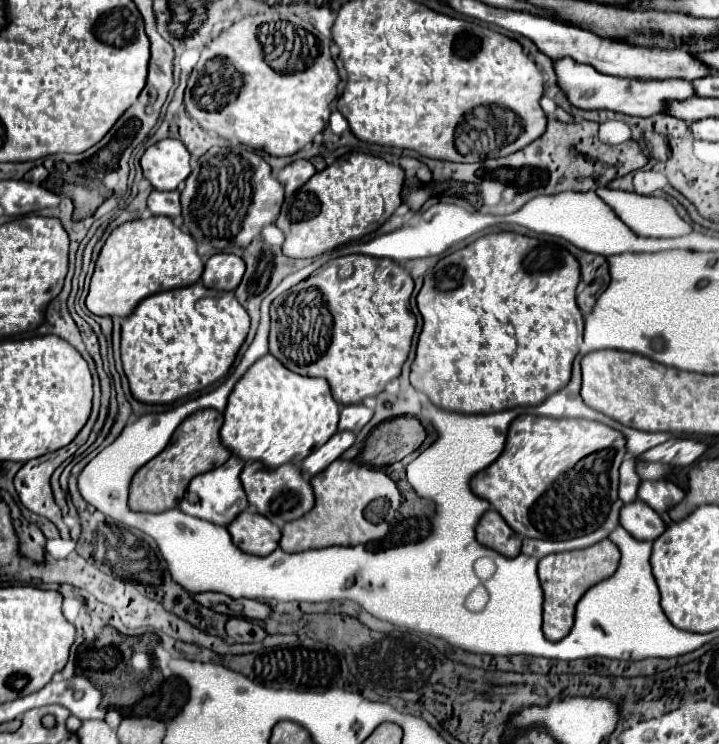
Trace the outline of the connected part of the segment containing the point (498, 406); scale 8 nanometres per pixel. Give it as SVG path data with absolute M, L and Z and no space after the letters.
M489 233L485 237L479 237L471 245L445 255L443 259L437 261L437 265L427 273L425 283L417 295L417 307L423 317L423 331L417 341L417 355L411 365L411 385L419 391L423 391L433 405L447 409L447 411L457 411L457 413L495 413L519 405L537 405L545 401L549 395L557 393L563 389L569 379L571 379L571 363L581 347L581 335L585 329L585 321L581 315L581 309L577 307L577 285L581 279L579 263L577 259L563 247L525 237L519 233Z

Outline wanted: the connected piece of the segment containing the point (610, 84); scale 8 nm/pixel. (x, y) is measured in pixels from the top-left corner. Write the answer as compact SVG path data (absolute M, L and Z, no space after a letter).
M555 59L553 69L557 73L557 85L567 95L569 103L579 109L607 109L625 115L651 117L663 111L663 101L667 99L689 99L693 97L693 85L685 79L661 79L661 83L637 83L637 79L617 79L611 75L601 75L595 67L585 63L573 63L573 59Z

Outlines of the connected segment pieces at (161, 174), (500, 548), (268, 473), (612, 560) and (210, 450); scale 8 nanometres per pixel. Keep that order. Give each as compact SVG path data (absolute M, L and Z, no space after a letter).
M161 139L143 153L141 169L155 189L175 191L191 173L189 151L179 139Z
M489 509L477 525L477 541L505 557L521 553L521 537L501 519L495 509Z
M255 461L243 467L241 483L247 493L251 505L257 507L261 515L283 527L283 523L303 517L313 507L313 489L307 479L303 479L301 469L297 465L281 465L281 467L265 467L263 463Z
M609 539L595 543L585 549L565 551L565 553L551 553L539 561L539 579L545 593L543 601L543 633L549 641L563 639L573 627L573 613L575 605L581 595L595 583L611 577L619 565L619 549Z
M201 409L189 415L181 423L181 427L177 427L177 431L173 433L169 445L133 475L129 485L129 507L133 511L149 511L149 513L161 513L177 507L177 503L185 493L185 487L195 475L211 471L213 467L219 467L231 457L231 451L225 449L219 441L221 425L223 415L215 409Z

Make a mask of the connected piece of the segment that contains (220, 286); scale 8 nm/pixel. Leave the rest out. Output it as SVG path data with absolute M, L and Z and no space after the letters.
M217 253L205 263L203 285L217 291L233 291L237 283L241 283L241 275L245 273L245 263L241 257L231 253Z

